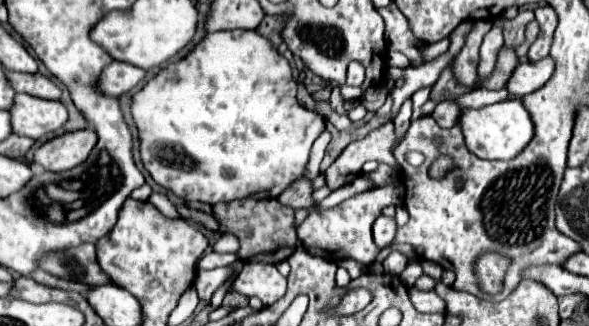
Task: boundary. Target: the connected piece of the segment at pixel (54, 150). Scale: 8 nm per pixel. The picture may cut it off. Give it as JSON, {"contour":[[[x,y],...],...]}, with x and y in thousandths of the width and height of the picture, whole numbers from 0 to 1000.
{"contour":[[[156,390],[126,408],[109,408],[61,457],[58,494],[68,500],[78,525],[115,525],[146,494],[163,433],[166,420]]]}

